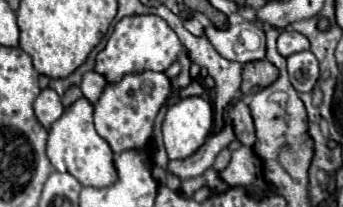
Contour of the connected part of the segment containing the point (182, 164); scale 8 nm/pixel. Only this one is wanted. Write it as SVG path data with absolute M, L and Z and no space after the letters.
M226 125L218 135L212 135L212 139L206 141L206 145L202 145L192 157L182 159L182 161L170 161L168 163L168 171L172 175L176 175L178 179L192 179L202 175L206 169L212 167L216 155L228 147L228 143L234 141L234 131L232 125Z

